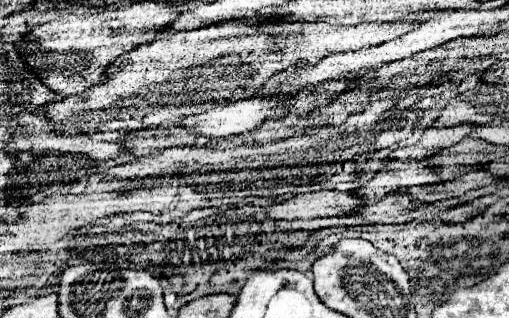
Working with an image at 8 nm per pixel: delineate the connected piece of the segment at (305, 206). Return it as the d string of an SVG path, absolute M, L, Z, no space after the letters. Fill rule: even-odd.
M320 190L310 194L298 194L278 204L270 204L266 208L266 214L272 220L296 220L296 218L350 214L358 206L362 206L362 200L350 192Z

